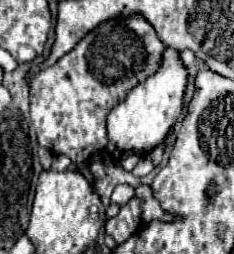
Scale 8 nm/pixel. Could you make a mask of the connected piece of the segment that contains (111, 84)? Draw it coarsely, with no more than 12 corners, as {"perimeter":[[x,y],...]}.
{"perimeter":[[142,16],[108,20],[30,80],[38,144],[74,164],[158,70]]}

